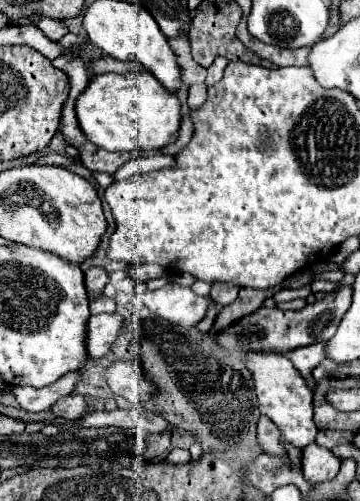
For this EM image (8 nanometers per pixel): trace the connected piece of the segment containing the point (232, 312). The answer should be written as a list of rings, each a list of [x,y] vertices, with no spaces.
[[[241,288],[241,290],[239,290],[237,300],[235,300],[233,304],[229,304],[229,306],[221,308],[221,312],[217,314],[217,320],[215,320],[213,330],[221,330],[221,328],[229,326],[231,322],[235,322],[235,320],[239,320],[239,318],[243,318],[243,316],[247,316],[247,314],[255,312],[255,310],[257,310],[257,308],[261,308],[261,306],[263,306],[263,302],[265,302],[267,298],[271,298],[273,294],[275,294],[275,290],[273,290],[273,288],[269,288],[269,290]]]

